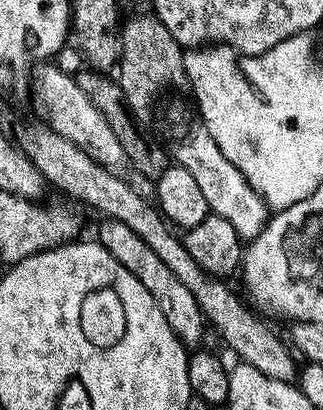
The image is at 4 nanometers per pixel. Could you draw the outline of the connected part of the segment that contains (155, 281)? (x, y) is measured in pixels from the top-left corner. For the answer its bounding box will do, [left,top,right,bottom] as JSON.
[99,220,207,348]

